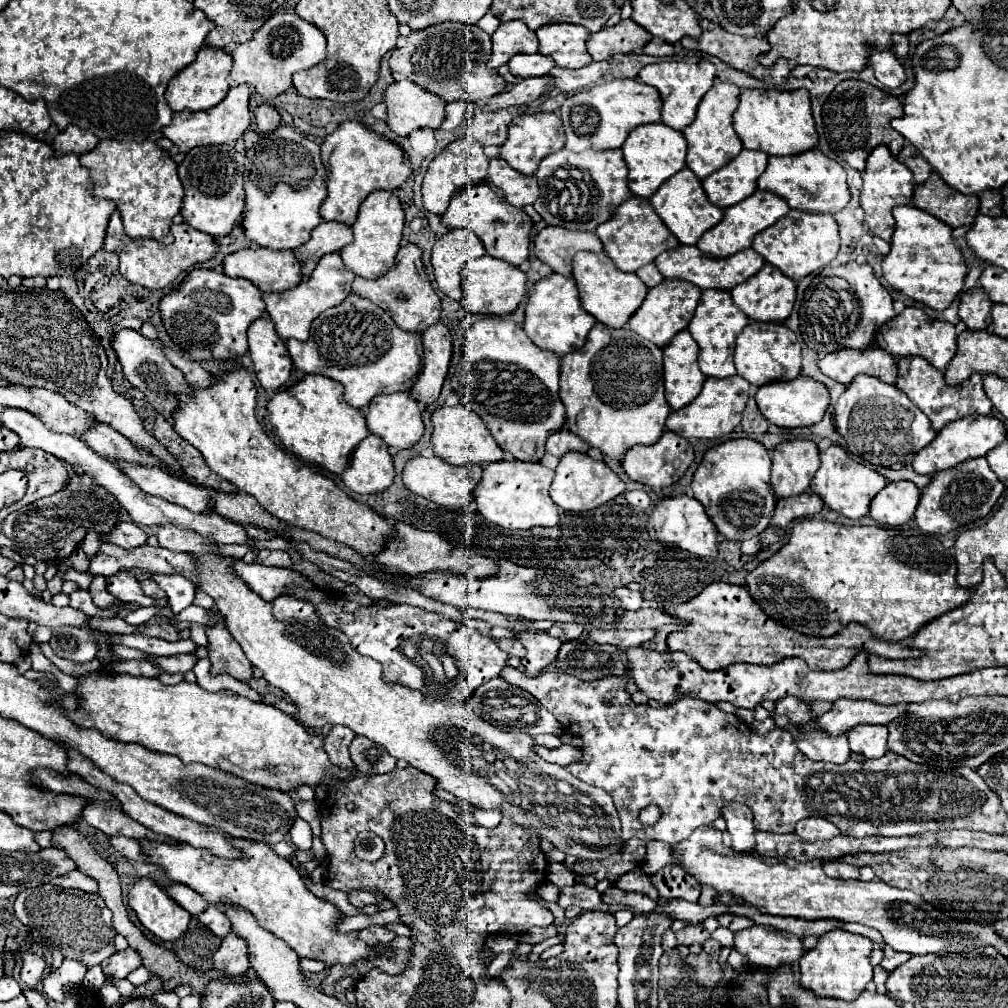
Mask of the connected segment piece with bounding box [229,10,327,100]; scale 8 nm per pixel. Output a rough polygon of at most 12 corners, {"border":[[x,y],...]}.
{"border":[[277,10],[231,52],[231,80],[265,100],[325,60],[325,34]]}

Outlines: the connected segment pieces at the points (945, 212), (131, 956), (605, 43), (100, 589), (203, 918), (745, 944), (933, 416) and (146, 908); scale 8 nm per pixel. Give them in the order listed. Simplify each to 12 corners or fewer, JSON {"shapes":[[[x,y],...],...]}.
{"shapes":[[[937,172],[915,186],[913,206],[951,228],[971,226],[975,194],[947,186]],[[133,948],[101,964],[105,976],[127,978],[143,964]],[[631,18],[589,36],[593,60],[641,50],[653,36]],[[95,576],[89,592],[95,606],[117,608],[103,576]],[[217,906],[197,916],[215,936],[227,936],[231,922]],[[769,926],[735,932],[735,950],[751,964],[795,964],[803,944]],[[925,358],[899,360],[897,388],[935,432],[991,414],[983,376],[947,386]],[[139,878],[129,906],[161,940],[177,940],[191,914],[153,878]]]}

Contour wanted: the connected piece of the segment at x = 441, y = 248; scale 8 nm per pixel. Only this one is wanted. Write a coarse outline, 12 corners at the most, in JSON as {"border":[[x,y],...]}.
{"border":[[457,228],[431,254],[437,288],[463,296],[461,268],[485,254],[477,234]]}

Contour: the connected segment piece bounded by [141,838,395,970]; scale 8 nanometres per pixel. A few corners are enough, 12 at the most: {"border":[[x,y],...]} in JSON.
{"border":[[141,842],[149,862],[211,904],[239,904],[301,958],[331,970],[371,956],[343,912],[271,846],[245,860]]}

